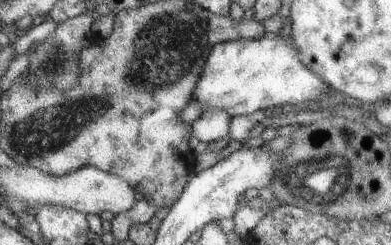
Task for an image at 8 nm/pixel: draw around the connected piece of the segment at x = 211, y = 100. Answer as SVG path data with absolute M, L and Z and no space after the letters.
M268 33L262 39L231 40L214 47L205 74L198 81L195 99L206 112L211 108L226 109L232 118L275 106L301 107L322 98L332 87L316 75L301 59L301 52L290 38Z

